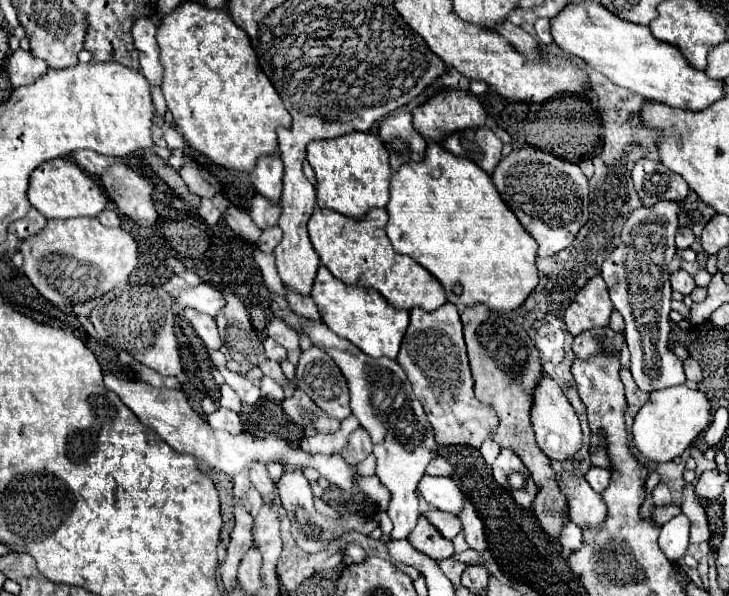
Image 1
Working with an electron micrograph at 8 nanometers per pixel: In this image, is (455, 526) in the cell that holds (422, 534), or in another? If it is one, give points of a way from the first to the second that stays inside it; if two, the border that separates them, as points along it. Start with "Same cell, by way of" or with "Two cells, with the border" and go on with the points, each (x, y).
Two cells, with the border (422, 514), (424, 520), (427, 520), (428, 524), (431, 524), (432, 528), (435, 528), (436, 532), (440, 533), (440, 536), (451, 540)

